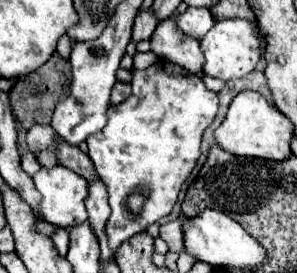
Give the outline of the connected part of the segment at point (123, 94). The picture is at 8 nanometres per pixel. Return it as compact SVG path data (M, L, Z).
M118 81L118 83L114 85L114 89L112 89L110 105L116 105L116 103L128 99L128 97L130 97L130 83L126 83L126 81Z

